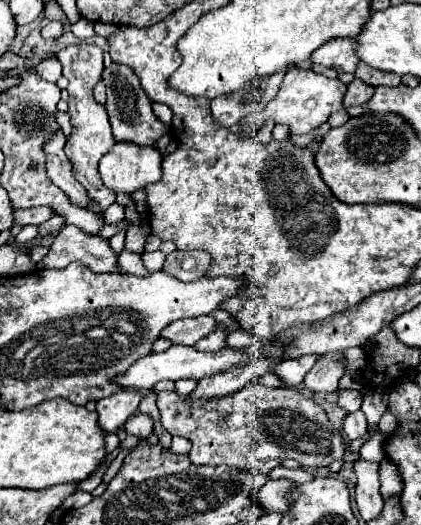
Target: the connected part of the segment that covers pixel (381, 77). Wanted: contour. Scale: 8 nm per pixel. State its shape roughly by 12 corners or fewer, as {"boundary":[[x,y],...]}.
{"boundary":[[364,62],[356,78],[370,86],[398,86],[400,76],[376,70]]}

